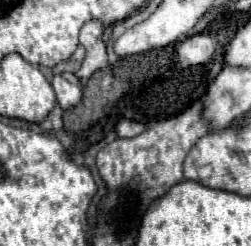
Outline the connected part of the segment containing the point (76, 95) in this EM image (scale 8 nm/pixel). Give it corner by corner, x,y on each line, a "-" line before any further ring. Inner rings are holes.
54,76
52,88
54,88
54,92
56,92
58,104
60,104
64,110
74,108
74,106
82,100
82,88
70,84
70,82
64,80
62,76

